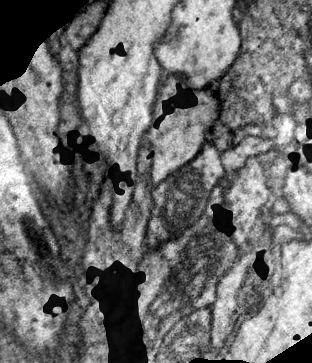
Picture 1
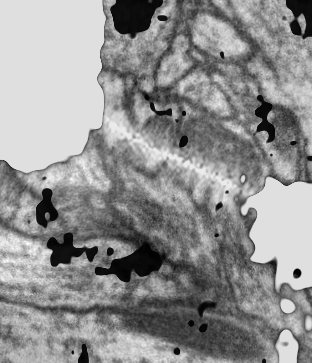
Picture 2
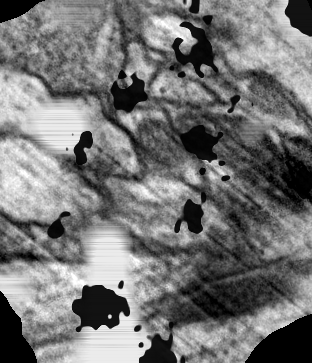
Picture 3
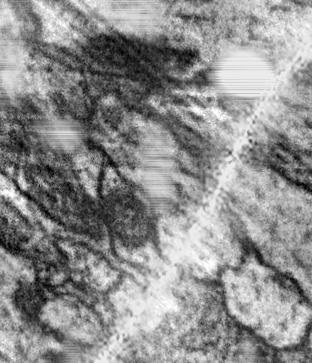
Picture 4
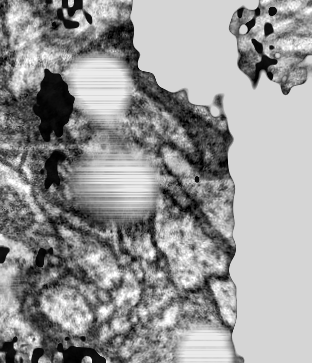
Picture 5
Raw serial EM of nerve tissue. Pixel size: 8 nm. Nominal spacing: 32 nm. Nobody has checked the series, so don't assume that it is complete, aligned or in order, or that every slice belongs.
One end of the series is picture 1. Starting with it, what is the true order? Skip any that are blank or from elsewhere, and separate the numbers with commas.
1, 5, 4, 3, 2

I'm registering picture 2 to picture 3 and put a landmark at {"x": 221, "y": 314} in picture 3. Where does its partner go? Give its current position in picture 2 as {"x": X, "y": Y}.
{"x": 183, "y": 341}

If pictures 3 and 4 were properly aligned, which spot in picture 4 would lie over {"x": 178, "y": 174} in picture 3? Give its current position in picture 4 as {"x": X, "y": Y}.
{"x": 125, "y": 190}

